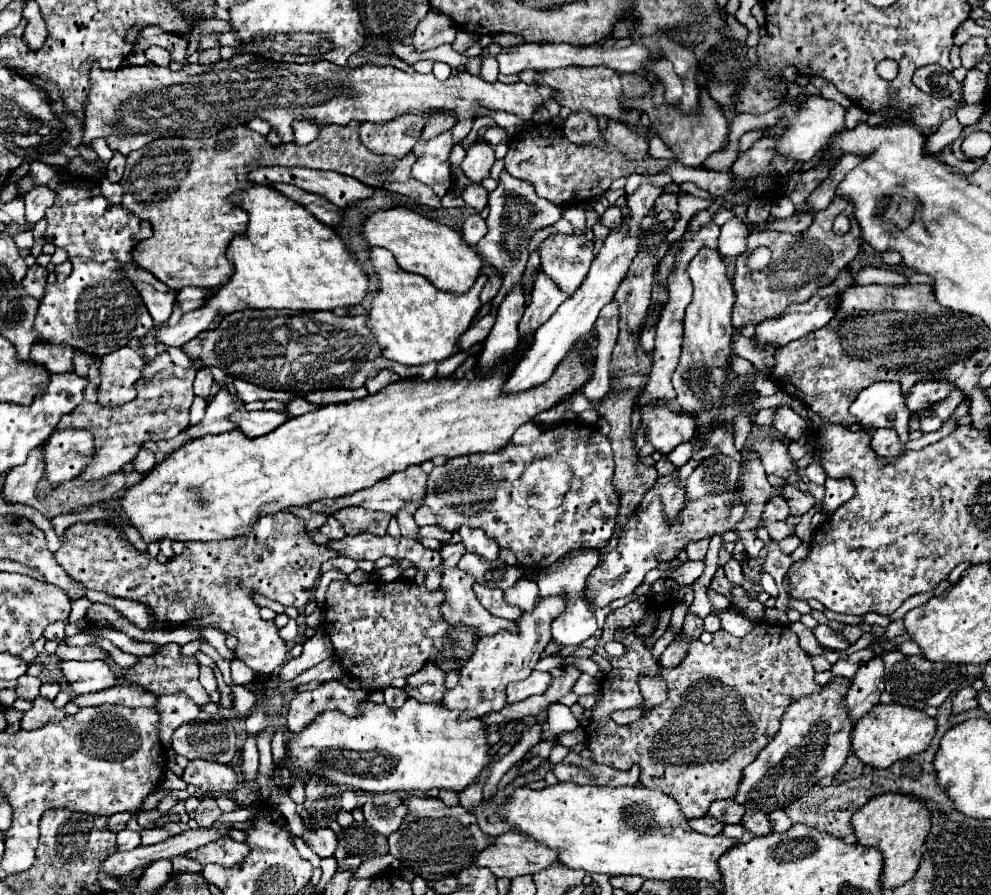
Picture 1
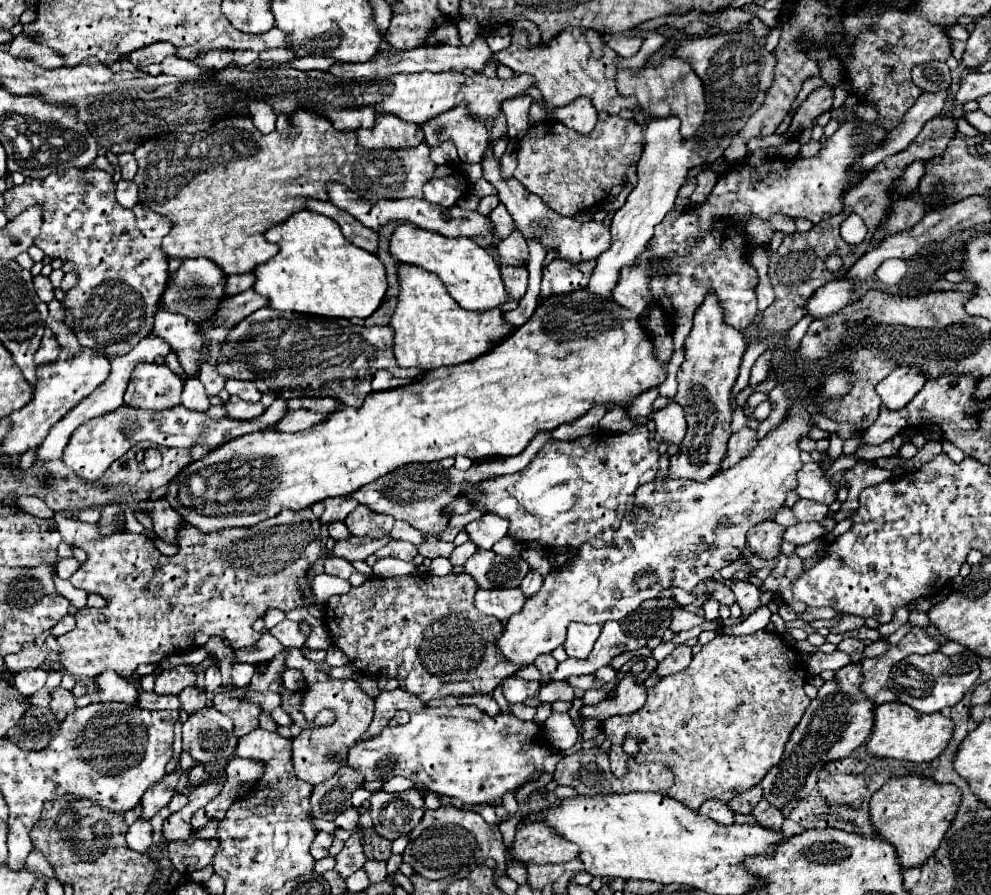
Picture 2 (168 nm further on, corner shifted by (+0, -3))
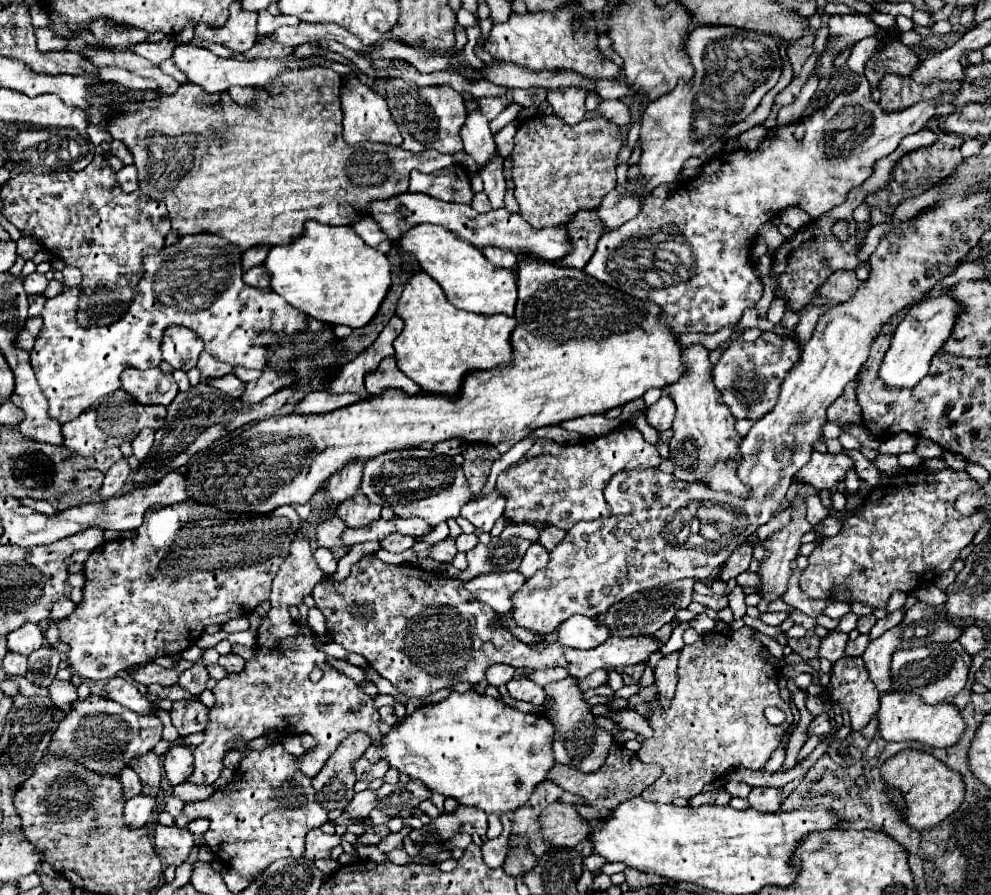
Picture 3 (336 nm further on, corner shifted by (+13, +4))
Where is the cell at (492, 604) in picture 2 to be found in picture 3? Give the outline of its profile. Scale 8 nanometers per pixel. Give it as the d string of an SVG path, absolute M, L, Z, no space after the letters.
M518 571L508 573L486 573L478 575L464 587L482 603L490 605L498 615L512 611L512 595L526 583L526 577Z

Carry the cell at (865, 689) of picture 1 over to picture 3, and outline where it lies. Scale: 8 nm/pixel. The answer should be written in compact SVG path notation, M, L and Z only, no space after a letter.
M916 603L914 607L910 607L906 611L906 615L908 615L908 625L900 623L898 627L892 627L884 635L880 635L878 639L872 639L868 649L862 655L862 659L864 659L864 663L866 663L868 671L870 671L870 679L878 687L880 693L886 693L890 689L890 685L892 685L890 659L898 649L914 649L914 647L924 647L924 645L930 645L930 643L952 643L952 641L960 639L960 635L964 633L962 627L958 627L950 619L946 619L946 615L942 615L942 611L936 609L934 605Z

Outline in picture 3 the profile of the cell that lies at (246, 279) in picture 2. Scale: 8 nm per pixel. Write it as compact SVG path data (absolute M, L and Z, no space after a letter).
M250 247L250 251L246 251L246 253L242 255L242 259L244 259L244 271L248 271L248 269L254 267L254 265L264 263L268 251L270 251L268 247Z

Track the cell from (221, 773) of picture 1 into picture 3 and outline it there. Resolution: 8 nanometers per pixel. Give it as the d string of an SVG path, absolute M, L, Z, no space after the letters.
M176 743L172 745L164 755L164 769L170 785L180 785L190 777L190 771L194 769L194 757L188 745Z

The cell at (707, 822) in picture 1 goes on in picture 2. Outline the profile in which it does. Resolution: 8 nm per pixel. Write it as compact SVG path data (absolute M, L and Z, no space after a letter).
M707 800L701 808L699 814L709 816L711 820L723 824L723 826L731 826L733 824L733 812L727 808L727 804L719 802L719 800Z

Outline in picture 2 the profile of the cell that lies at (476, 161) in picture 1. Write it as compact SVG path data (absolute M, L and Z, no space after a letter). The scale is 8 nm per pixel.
M459 104L455 110L431 118L429 122L421 124L421 128L429 146L439 146L445 138L451 138L457 146L459 160L465 164L483 162L487 154L487 128L469 116L465 104Z

